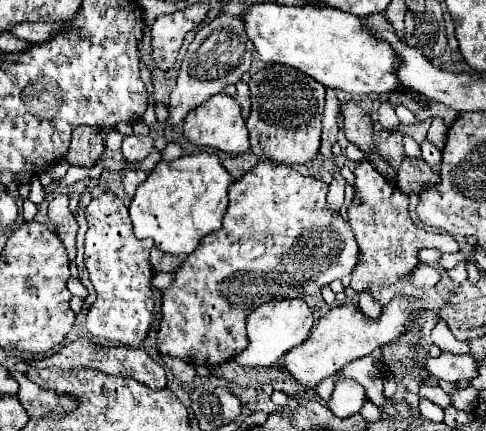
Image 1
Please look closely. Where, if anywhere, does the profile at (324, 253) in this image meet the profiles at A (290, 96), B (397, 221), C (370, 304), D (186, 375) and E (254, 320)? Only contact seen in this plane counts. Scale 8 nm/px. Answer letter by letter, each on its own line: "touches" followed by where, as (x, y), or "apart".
A: touches (275, 164)
B: touches (356, 244)
C: apart
D: touches (178, 358)
E: touches (252, 309)

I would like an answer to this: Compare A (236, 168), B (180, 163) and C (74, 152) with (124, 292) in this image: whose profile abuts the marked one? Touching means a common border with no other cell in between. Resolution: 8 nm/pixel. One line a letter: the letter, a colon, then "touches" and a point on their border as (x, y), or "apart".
A: apart
B: touches (133, 230)
C: apart

